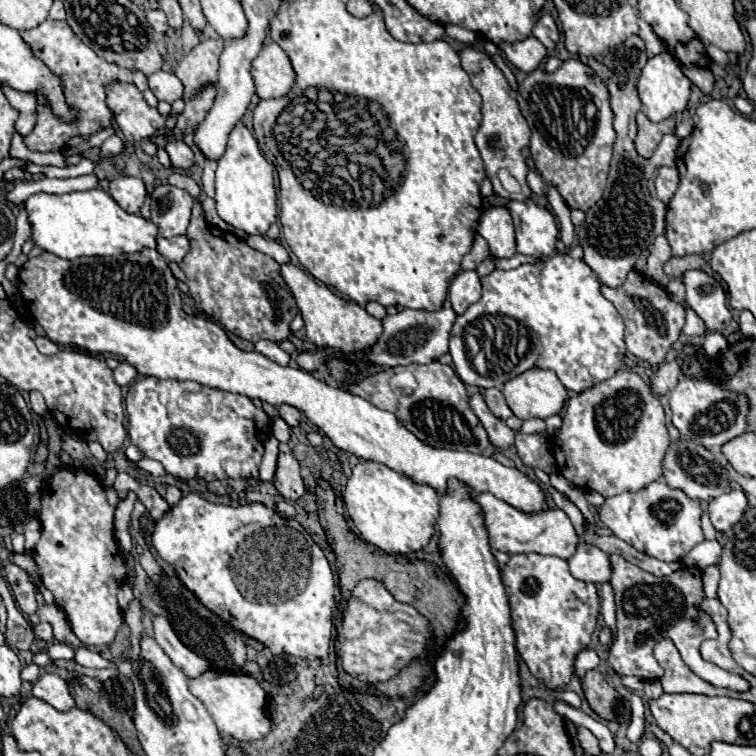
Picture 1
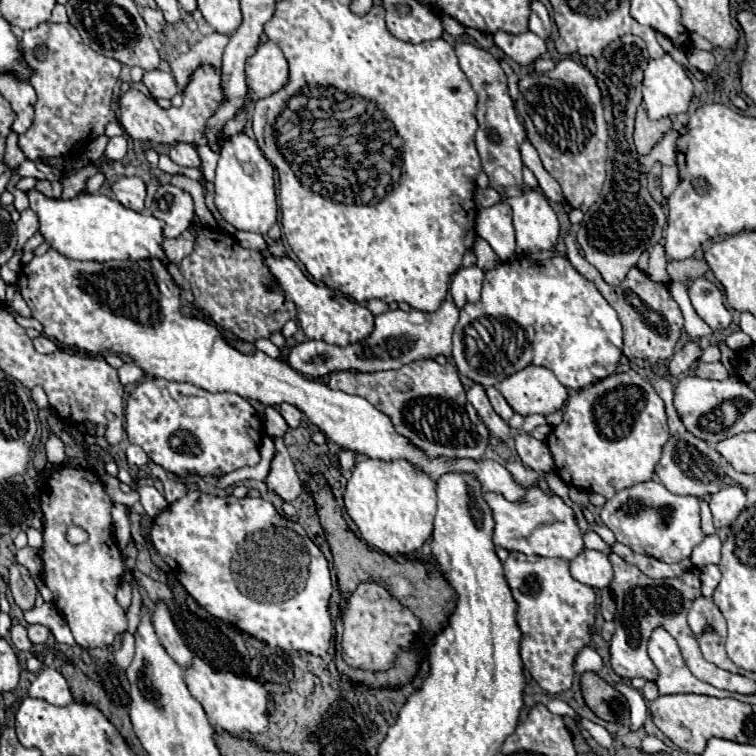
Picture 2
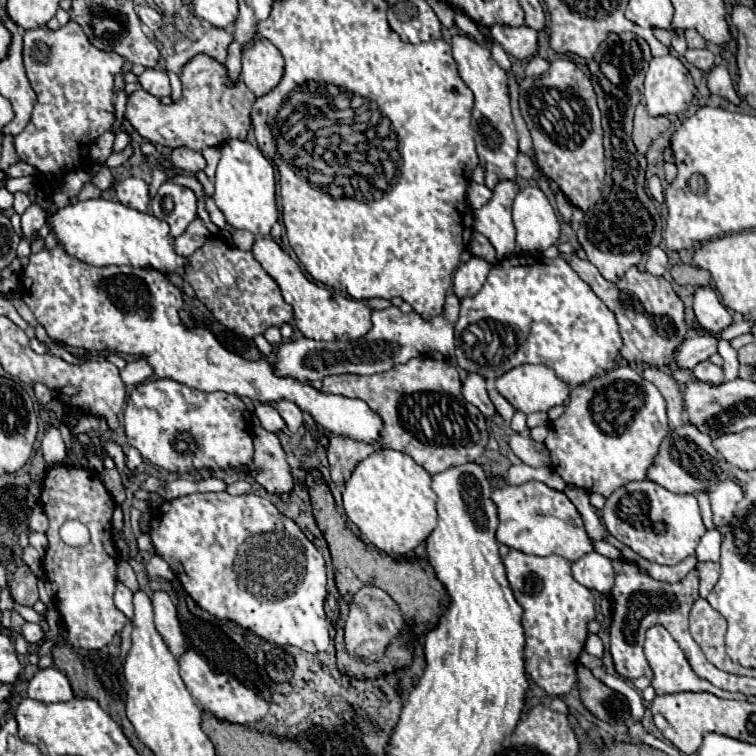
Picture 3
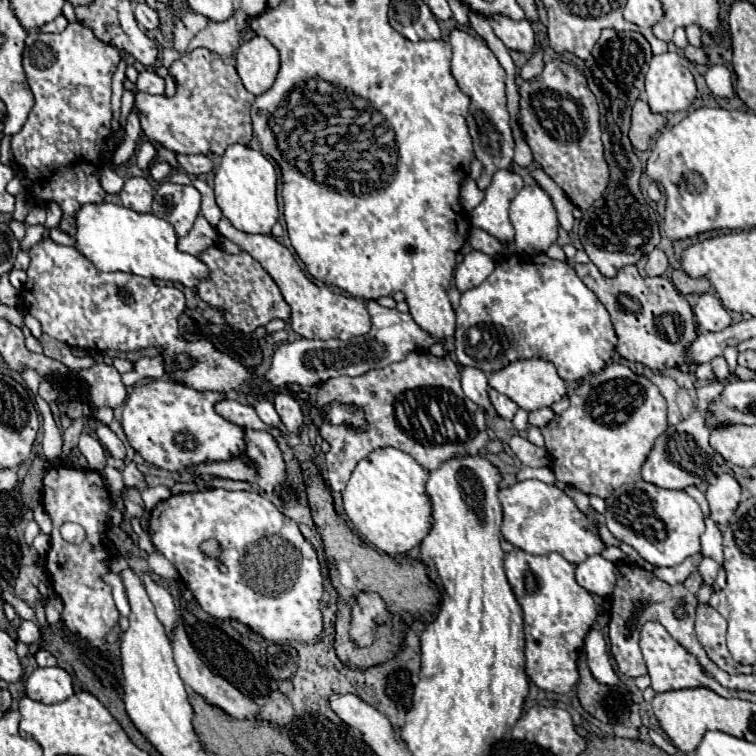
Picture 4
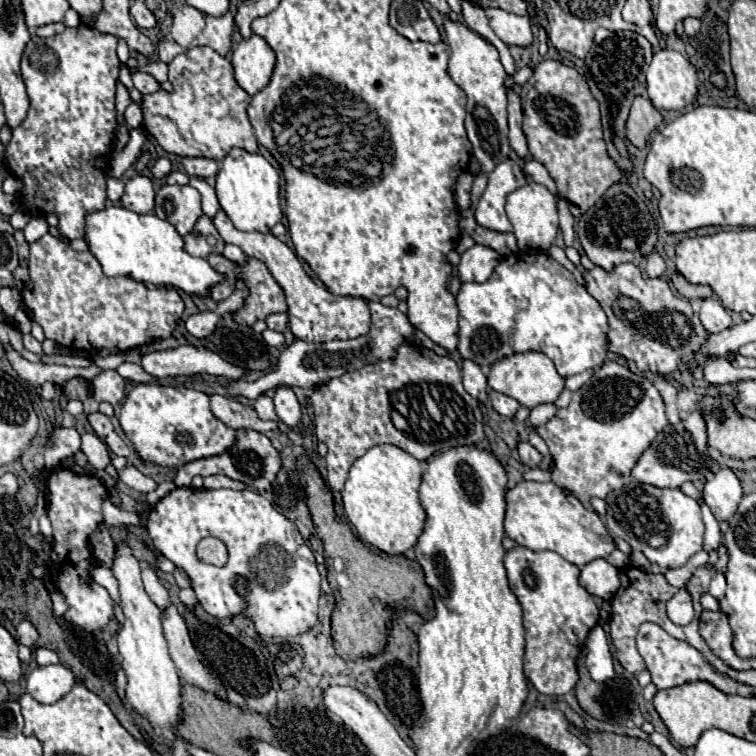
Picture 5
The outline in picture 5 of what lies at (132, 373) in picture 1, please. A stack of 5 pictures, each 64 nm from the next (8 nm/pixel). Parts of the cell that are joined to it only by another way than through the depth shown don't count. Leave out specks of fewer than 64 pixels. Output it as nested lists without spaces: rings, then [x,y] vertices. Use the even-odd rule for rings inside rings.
[[[180,346],[174,350],[146,354],[142,356],[142,368],[154,378],[200,374],[200,376],[222,376],[240,380],[244,376],[242,368],[222,360],[218,354],[206,348],[196,348],[196,346]]]

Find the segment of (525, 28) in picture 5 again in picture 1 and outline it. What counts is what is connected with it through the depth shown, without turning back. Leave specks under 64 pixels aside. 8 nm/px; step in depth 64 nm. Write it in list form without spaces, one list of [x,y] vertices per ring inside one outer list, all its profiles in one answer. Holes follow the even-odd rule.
[[[528,36],[526,40],[520,40],[516,44],[500,44],[500,48],[504,50],[510,64],[524,74],[530,74],[540,68],[548,54],[544,44],[540,44],[534,36]]]

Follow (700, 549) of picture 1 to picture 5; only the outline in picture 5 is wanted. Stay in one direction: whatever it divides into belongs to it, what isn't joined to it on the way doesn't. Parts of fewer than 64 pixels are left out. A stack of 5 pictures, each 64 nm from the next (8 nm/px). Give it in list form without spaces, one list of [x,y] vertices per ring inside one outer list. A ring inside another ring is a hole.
[[[702,504],[702,514],[704,514],[704,524],[706,524],[706,534],[704,534],[704,550],[718,550],[722,544],[722,534],[718,528],[718,520],[714,518],[714,514],[710,512],[710,508],[706,504]]]

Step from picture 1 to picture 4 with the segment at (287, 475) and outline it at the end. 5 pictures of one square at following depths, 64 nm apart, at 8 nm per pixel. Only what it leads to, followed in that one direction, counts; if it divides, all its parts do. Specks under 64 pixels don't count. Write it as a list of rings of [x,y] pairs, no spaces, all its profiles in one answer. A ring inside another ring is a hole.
[[[246,430],[246,442],[248,448],[244,452],[244,456],[236,456],[228,462],[216,462],[216,464],[200,464],[194,468],[194,474],[214,474],[214,476],[222,476],[222,478],[230,478],[230,480],[244,480],[250,484],[258,484],[264,492],[272,492],[276,486],[282,486],[286,480],[286,464],[282,460],[282,452],[276,444],[276,440],[272,438],[272,434],[268,434],[266,430]]]

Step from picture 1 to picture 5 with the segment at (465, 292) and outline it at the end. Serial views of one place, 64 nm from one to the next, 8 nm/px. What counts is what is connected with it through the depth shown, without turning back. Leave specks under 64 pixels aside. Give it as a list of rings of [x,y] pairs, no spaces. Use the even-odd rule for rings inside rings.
[[[472,246],[470,250],[466,250],[460,258],[458,264],[458,276],[460,282],[484,282],[490,278],[492,270],[496,268],[500,256],[496,256],[496,252],[492,252],[492,248],[484,248],[484,246]]]

